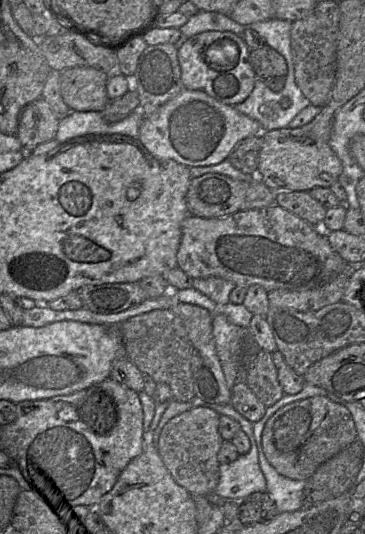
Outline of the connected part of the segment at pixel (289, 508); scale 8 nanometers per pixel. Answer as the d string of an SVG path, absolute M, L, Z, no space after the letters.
M263 418L253 423L253 433L258 449L260 468L267 483L266 492L275 502L278 512L293 512L303 507L304 489L308 480L293 480L280 475L268 462L262 449L262 432L268 420Z

